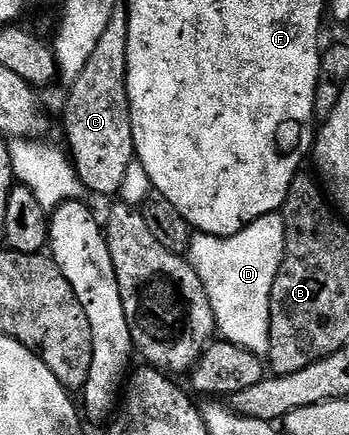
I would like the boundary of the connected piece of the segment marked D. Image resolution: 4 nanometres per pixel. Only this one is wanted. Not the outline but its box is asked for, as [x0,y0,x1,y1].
[188,213,285,357]

